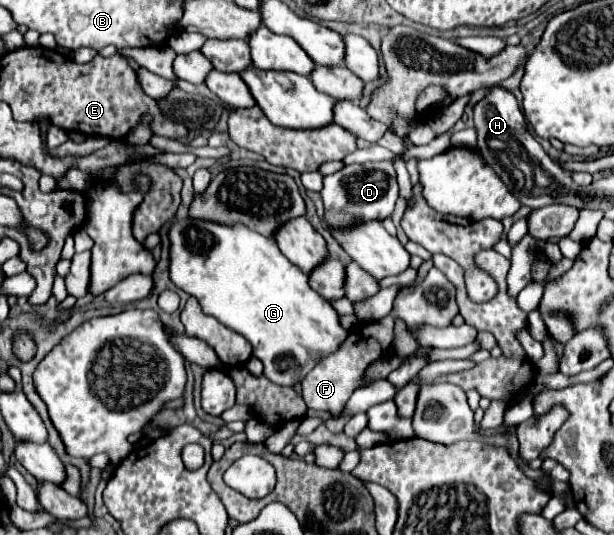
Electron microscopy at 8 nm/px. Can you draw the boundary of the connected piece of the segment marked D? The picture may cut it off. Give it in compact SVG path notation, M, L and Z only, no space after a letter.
M361 163L345 165L341 171L323 177L323 189L319 191L325 205L325 225L329 229L347 229L359 221L381 221L393 213L399 187L395 181L395 169L391 163Z

